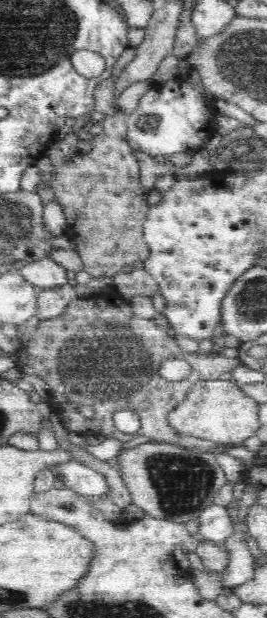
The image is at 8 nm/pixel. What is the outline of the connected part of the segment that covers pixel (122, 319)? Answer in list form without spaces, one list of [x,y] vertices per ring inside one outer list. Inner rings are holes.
[[[101,295],[76,298],[68,304],[61,316],[48,321],[40,321],[36,326],[36,331],[29,335],[25,349],[26,356],[20,358],[18,371],[22,370],[23,374],[36,374],[46,381],[52,410],[57,410],[68,419],[68,429],[72,432],[81,432],[86,435],[99,432],[105,438],[117,438],[127,444],[133,444],[150,436],[152,441],[175,445],[183,444],[189,449],[200,448],[204,452],[216,450],[218,443],[203,438],[185,437],[176,433],[168,423],[168,413],[184,400],[192,386],[199,381],[219,380],[223,372],[230,372],[242,365],[239,358],[228,359],[220,356],[216,351],[195,354],[184,352],[178,346],[176,338],[157,326],[154,320],[135,317],[128,305],[120,305],[120,302],[108,302],[108,298],[103,298]],[[168,358],[184,360],[192,366],[192,373],[186,381],[169,382],[166,378],[161,378],[158,374],[160,366]],[[84,405],[90,405],[95,410],[92,418],[84,417],[78,412],[78,407]],[[118,410],[133,410],[138,414],[141,427],[136,434],[124,434],[120,430],[116,430],[116,425],[113,424],[111,418]]]

